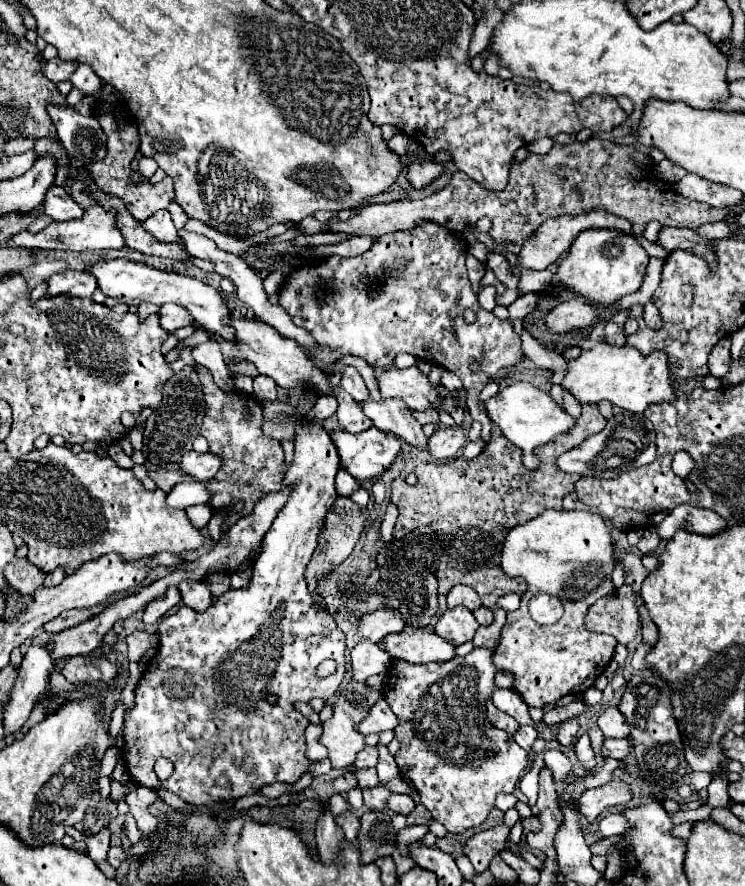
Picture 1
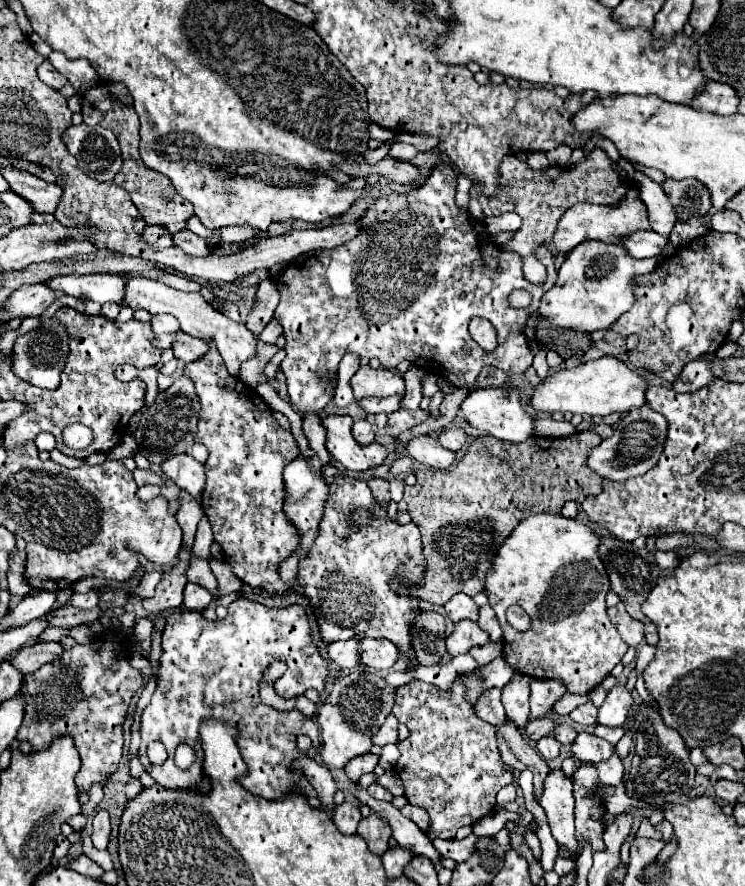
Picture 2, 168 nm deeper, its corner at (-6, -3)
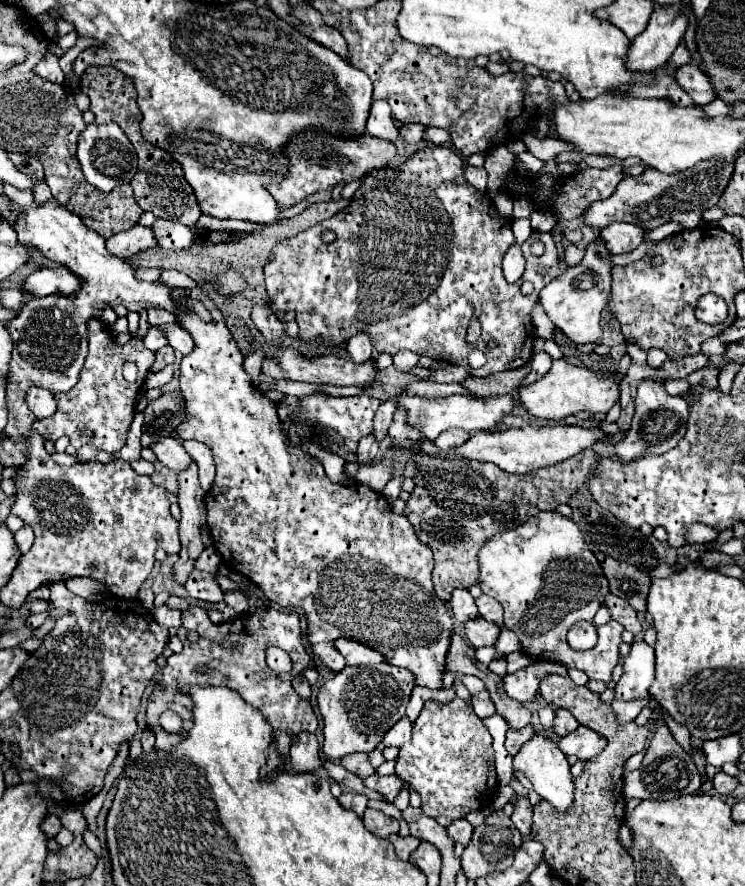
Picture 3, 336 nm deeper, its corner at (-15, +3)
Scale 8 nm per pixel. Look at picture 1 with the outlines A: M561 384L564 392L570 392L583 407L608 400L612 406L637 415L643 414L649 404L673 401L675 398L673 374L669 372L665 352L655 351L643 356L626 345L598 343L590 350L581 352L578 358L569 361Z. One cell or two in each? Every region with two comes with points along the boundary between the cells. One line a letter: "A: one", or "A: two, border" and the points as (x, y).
A: one

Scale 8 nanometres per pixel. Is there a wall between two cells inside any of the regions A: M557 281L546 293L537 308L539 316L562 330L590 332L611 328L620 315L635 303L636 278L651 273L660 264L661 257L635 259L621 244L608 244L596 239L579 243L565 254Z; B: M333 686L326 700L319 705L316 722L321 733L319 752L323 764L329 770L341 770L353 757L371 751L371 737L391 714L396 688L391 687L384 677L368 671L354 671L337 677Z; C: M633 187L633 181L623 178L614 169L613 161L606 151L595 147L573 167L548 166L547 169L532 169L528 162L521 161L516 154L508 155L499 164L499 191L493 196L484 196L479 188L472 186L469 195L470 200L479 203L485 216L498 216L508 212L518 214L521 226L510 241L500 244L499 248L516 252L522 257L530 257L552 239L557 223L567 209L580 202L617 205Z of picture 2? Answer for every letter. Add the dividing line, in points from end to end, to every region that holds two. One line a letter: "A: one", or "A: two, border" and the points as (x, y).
A: one
B: one
C: one

